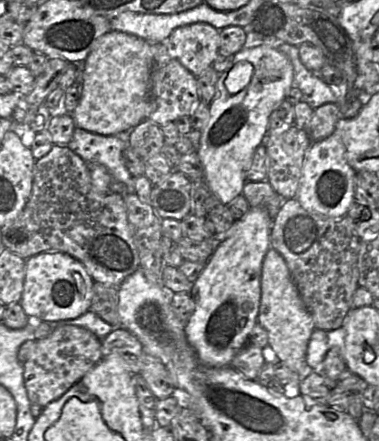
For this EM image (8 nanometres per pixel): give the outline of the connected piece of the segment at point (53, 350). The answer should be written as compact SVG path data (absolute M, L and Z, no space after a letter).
M73 325L54 327L47 337L35 341L32 354L23 364L24 386L30 402L44 408L68 391L102 357L101 340L89 330Z

